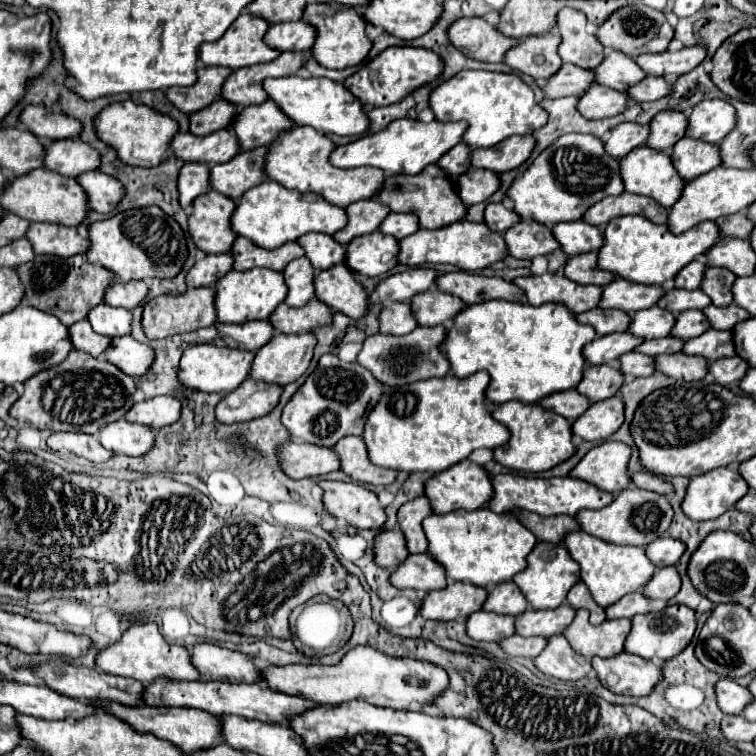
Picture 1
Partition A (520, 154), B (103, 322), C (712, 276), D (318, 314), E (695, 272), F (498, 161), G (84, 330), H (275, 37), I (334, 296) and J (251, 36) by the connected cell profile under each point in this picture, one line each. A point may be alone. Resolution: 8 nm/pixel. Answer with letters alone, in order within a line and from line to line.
A F
B
C
D
E
G
H
I
J

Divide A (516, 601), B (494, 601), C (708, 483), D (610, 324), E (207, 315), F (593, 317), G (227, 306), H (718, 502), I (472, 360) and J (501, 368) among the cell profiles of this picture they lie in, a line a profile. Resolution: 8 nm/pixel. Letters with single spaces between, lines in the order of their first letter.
A B
C H
D F
E
G
I J

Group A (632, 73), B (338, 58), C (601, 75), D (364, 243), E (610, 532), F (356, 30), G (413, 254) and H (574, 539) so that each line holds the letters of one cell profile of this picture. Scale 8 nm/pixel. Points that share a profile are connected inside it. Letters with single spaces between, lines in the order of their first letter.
A C
B F
D
E
G
H

